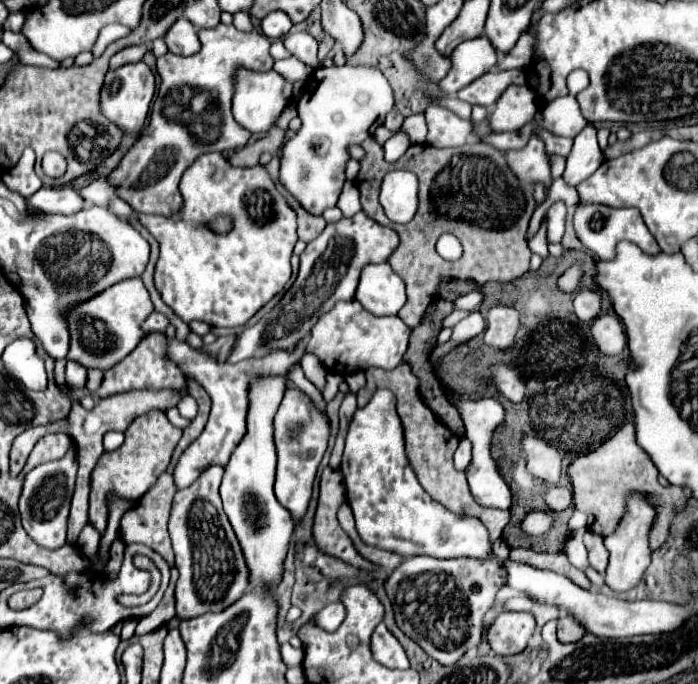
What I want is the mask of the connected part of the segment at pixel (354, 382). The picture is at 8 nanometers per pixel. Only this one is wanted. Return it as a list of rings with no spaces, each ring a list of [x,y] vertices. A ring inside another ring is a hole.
[[[363,371],[349,373],[349,375],[345,375],[345,381],[349,383],[349,389],[351,389],[353,393],[357,393],[357,391],[365,385],[365,373],[363,373]]]

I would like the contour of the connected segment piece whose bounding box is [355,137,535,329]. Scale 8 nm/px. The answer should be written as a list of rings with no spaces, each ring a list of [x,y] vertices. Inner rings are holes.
[[[373,137],[365,139],[361,147],[367,151],[367,155],[361,161],[361,171],[355,179],[355,185],[361,191],[363,211],[373,221],[383,227],[391,227],[399,235],[399,247],[389,255],[387,263],[407,285],[407,303],[397,313],[406,325],[413,329],[420,324],[427,305],[437,297],[437,285],[441,277],[461,277],[477,283],[509,283],[529,271],[531,251],[525,237],[535,201],[531,197],[531,185],[519,181],[509,171],[505,153],[485,141],[465,143],[453,149],[437,149],[423,143],[411,145],[399,161],[389,163],[383,159],[383,147]],[[393,169],[407,169],[419,179],[419,209],[413,221],[405,225],[385,219],[379,203],[379,181]],[[441,233],[453,233],[461,239],[463,255],[459,261],[449,263],[437,255],[435,241]]]

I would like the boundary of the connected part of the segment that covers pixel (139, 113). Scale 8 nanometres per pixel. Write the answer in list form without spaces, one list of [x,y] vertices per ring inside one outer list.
[[[143,61],[123,65],[105,75],[105,83],[101,89],[101,101],[99,101],[101,115],[107,117],[109,121],[113,121],[125,135],[139,137],[143,131],[143,125],[145,125],[145,117],[147,117],[153,93],[155,93],[155,77]]]

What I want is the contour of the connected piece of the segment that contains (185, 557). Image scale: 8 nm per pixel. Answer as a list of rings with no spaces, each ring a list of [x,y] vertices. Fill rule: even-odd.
[[[211,465],[209,469],[205,469],[205,473],[199,475],[193,485],[177,491],[173,499],[169,535],[175,551],[175,565],[179,569],[175,605],[181,619],[191,619],[207,611],[223,611],[233,601],[237,601],[249,585],[239,541],[221,507],[221,475],[223,467]]]

